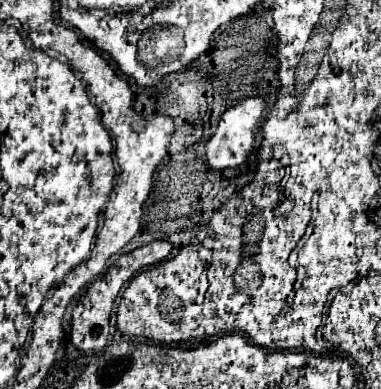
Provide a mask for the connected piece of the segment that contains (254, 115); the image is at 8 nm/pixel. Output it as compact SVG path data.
M251 97L251 99L243 99L241 103L233 105L231 109L227 109L217 125L217 131L211 135L211 139L207 141L207 161L213 169L225 169L225 167L239 167L241 163L247 161L247 157L253 151L255 145L255 129L265 113L267 101L263 97Z

